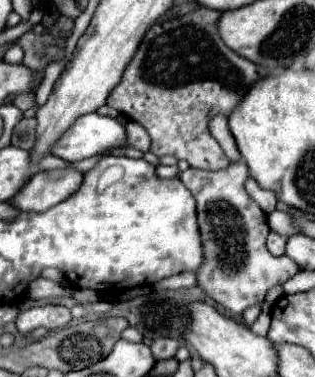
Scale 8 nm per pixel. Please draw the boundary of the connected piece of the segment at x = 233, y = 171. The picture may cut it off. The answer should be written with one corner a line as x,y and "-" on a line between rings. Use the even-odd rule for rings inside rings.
243,161
231,163
223,171
201,171
201,169
187,169
179,175
181,183
193,193
197,201
197,225
203,239
203,263
195,271
197,275
197,287
201,287
213,301
223,305
233,315
243,315
245,309
265,301
265,295
275,287
283,285
287,279
291,279
299,269
289,257
273,257
267,247
265,239
269,235
267,215
261,211
261,207
249,197
245,191
245,181
249,177
249,169

